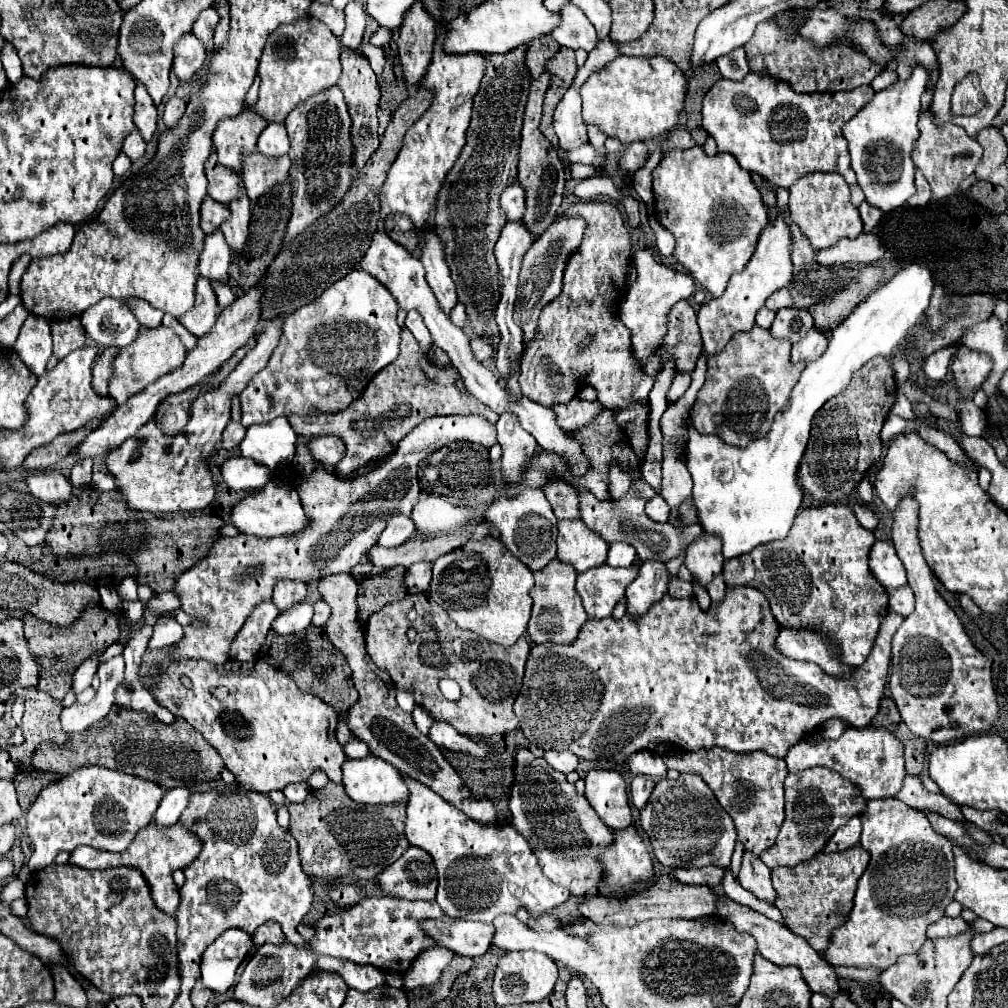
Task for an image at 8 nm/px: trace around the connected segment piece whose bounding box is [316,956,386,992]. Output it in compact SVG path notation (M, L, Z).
M316 956L316 966L342 974L346 984L360 992L386 984L386 974L374 966L358 966L358 964L344 962L344 960L338 960L332 956Z

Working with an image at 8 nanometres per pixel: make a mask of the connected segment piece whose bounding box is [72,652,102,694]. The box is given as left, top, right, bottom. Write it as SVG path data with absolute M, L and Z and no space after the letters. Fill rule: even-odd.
M102 652L94 654L90 660L86 660L86 662L76 670L76 674L74 674L74 682L72 682L72 688L74 688L76 694L90 686L92 678L94 678L98 666L100 666L100 656L102 656Z

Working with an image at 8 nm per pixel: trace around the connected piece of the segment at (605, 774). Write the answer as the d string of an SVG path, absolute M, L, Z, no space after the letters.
M616 770L588 772L586 798L608 828L624 830L632 824L626 784Z

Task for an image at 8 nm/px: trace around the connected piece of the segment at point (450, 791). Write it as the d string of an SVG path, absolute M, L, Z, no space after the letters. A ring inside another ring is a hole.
M334 574L334 576L322 576L318 582L318 592L324 602L332 608L332 614L324 626L328 638L332 644L346 656L350 668L352 668L352 680L356 690L360 692L358 702L348 710L348 728L352 734L360 740L364 740L370 746L370 752L386 762L390 762L394 768L400 772L412 776L414 780L428 784L436 794L440 794L446 802L462 810L468 818L480 822L480 824L494 824L494 806L490 800L482 798L476 800L470 790L462 784L462 778L456 774L456 770L444 760L440 754L438 746L424 736L422 732L416 730L412 716L396 704L396 690L388 678L386 672L378 670L378 666L372 662L372 658L366 652L366 642L364 642L364 632L356 620L358 606L356 606L356 580L350 574Z

